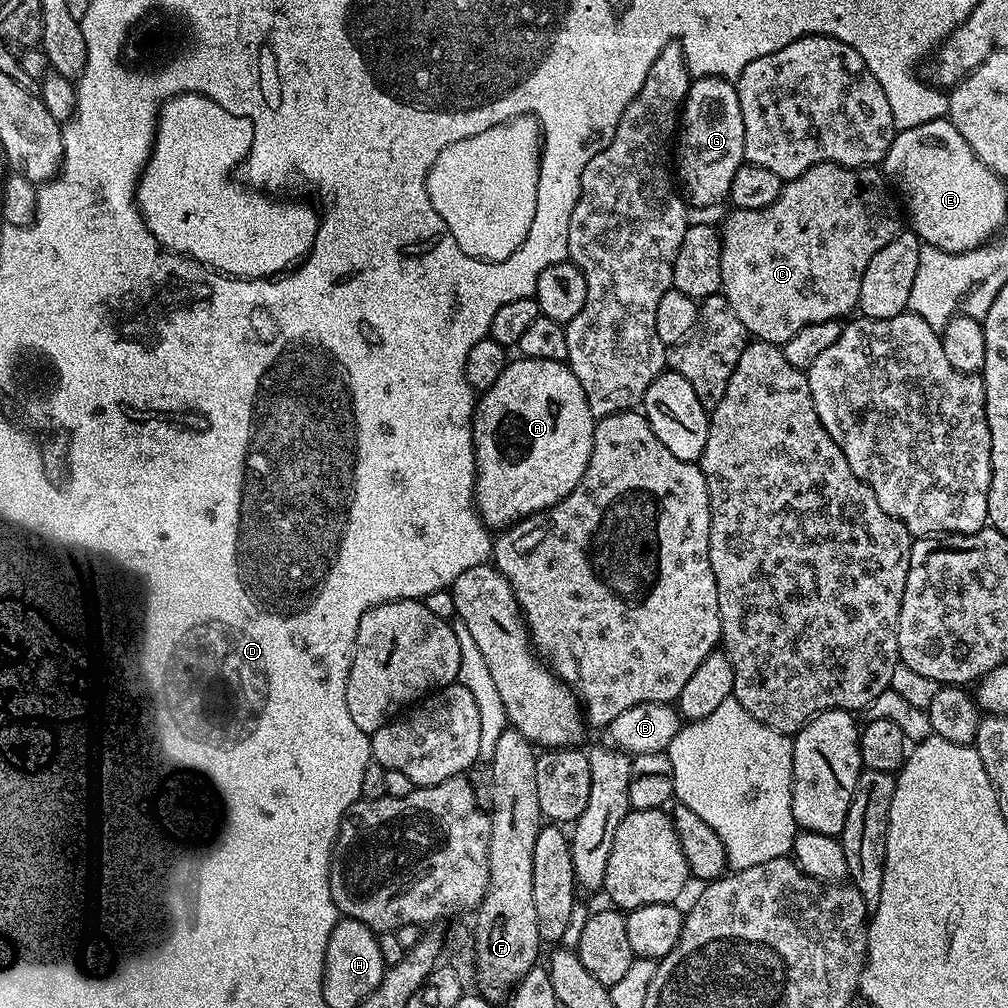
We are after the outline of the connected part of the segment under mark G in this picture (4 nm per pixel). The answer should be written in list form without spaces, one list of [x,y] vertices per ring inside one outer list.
[[[723,76],[693,79],[678,124],[680,129],[674,140],[674,172],[687,203],[693,208],[721,203],[728,195],[730,182],[734,182],[734,174],[738,174],[741,164],[745,163],[742,106],[738,106],[735,83]]]

